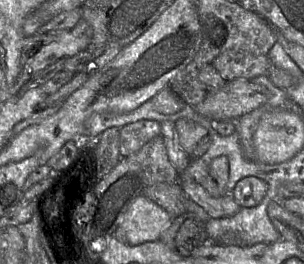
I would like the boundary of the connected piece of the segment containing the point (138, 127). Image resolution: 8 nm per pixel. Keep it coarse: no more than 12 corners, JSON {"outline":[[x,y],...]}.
{"outline":[[140,120],[120,128],[127,158],[161,135],[161,123]]}

